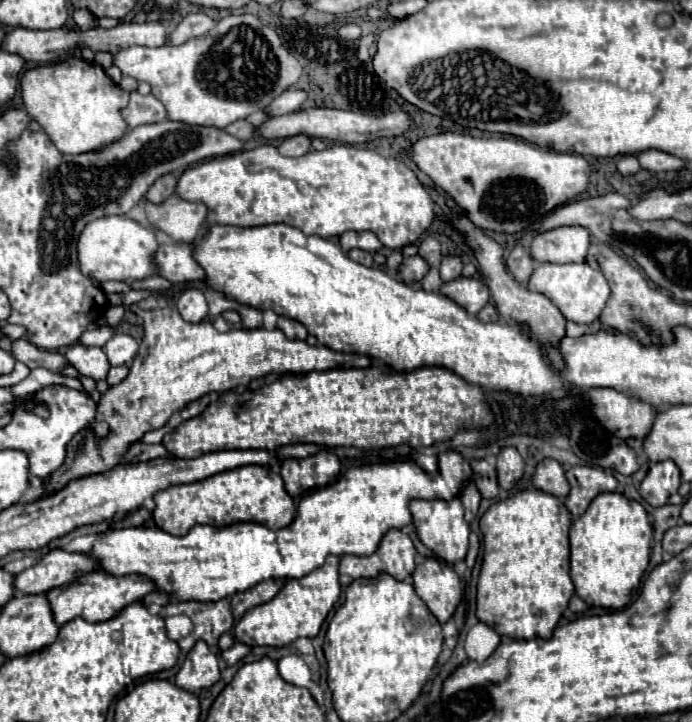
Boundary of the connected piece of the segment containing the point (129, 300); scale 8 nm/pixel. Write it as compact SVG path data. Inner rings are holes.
M131 289L127 294L123 296L123 305L125 305L126 308L129 308L129 306L133 303L139 302L144 298L147 298L152 294L149 290L134 290Z

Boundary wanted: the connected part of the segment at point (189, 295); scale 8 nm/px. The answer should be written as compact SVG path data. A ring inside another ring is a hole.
M189 288L177 300L177 310L185 322L201 322L207 316L207 302L201 290Z

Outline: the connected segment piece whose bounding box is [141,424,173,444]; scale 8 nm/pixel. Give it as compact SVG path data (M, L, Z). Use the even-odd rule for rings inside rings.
M167 424L165 428L160 428L159 430L152 430L147 432L143 438L141 439L142 442L145 442L146 444L158 444L161 443L161 440L163 439L163 436L169 432L171 432L173 428Z

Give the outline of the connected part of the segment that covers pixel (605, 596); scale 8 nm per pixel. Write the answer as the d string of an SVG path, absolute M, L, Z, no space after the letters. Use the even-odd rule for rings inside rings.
M603 492L569 528L571 542L571 580L575 594L589 606L619 610L627 604L633 588L639 588L641 576L649 564L649 544L653 528L645 508L627 500L621 492Z

